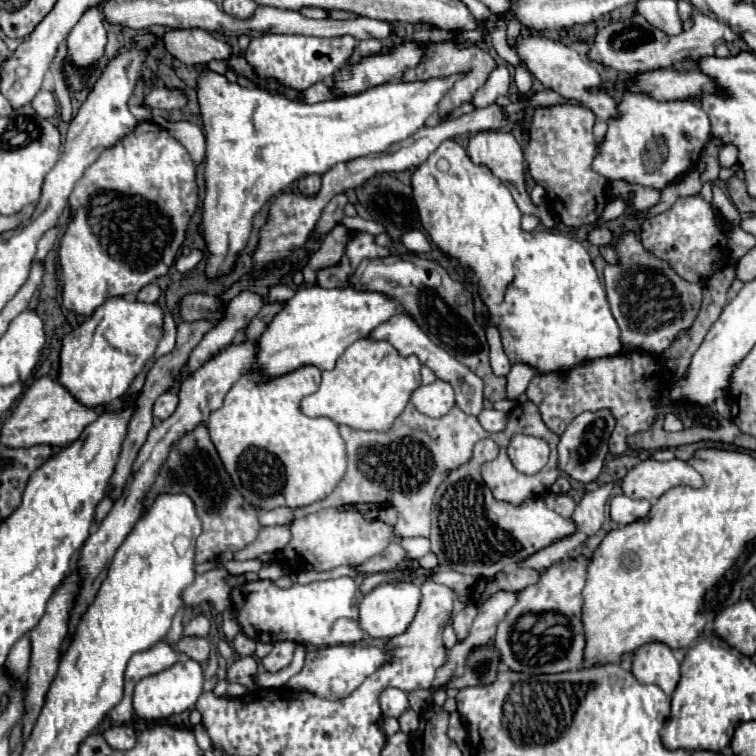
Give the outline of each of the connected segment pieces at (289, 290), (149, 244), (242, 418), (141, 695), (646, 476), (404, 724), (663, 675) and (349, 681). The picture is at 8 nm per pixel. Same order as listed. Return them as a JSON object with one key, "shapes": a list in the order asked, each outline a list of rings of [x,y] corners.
{"shapes":[[[[279,283],[277,287],[273,287],[273,289],[269,291],[267,301],[271,301],[271,303],[275,303],[275,301],[289,301],[293,295],[295,295],[295,289],[293,289],[293,287],[289,287],[289,285],[285,285],[285,283]]],[[[143,121],[133,133],[99,155],[75,185],[69,203],[73,203],[77,211],[59,243],[63,305],[69,311],[89,317],[103,301],[111,297],[131,297],[169,271],[185,239],[185,227],[197,207],[195,163],[187,149],[167,131],[153,121]]],[[[313,365],[299,367],[297,371],[291,371],[289,375],[273,377],[263,381],[261,373],[251,371],[243,375],[231,391],[225,395],[223,405],[209,415],[209,435],[213,445],[219,451],[219,457],[231,475],[235,487],[239,493],[255,507],[271,509],[271,507],[303,507],[309,503],[315,503],[323,497],[327,497],[335,485],[341,481],[347,457],[345,457],[345,443],[339,435],[337,423],[333,423],[329,417],[307,417],[301,413],[299,403],[305,395],[311,395],[319,389],[321,383],[321,371]]],[[[189,659],[185,663],[175,663],[173,667],[157,673],[157,675],[149,675],[149,677],[141,679],[135,685],[133,707],[135,707],[135,713],[139,719],[159,721],[159,719],[167,719],[175,713],[191,711],[201,693],[203,693],[203,669],[197,661]]],[[[643,459],[623,477],[623,493],[631,499],[659,499],[665,491],[677,485],[701,487],[701,475],[681,459],[655,461]]],[[[413,709],[405,711],[405,713],[399,717],[399,725],[401,725],[401,731],[409,735],[409,733],[417,731],[417,727],[419,727],[419,715],[417,715]]],[[[647,643],[633,653],[633,675],[639,683],[653,683],[671,695],[679,681],[679,661],[665,643]]],[[[335,645],[335,647],[323,647],[317,653],[311,651],[305,657],[303,669],[293,675],[287,681],[287,687],[293,691],[309,691],[321,699],[343,699],[345,695],[351,695],[367,675],[377,671],[381,663],[389,659],[389,653],[379,647],[359,647],[359,645]]]]}

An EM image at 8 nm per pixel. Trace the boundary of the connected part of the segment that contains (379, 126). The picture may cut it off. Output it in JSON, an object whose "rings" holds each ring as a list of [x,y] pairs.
{"rings":[[[203,69],[197,75],[197,101],[203,119],[203,131],[207,137],[207,155],[205,155],[205,205],[203,205],[203,227],[205,241],[211,253],[207,261],[207,275],[219,277],[231,271],[239,253],[243,251],[255,213],[265,205],[265,201],[291,185],[295,179],[301,179],[311,173],[327,173],[331,167],[343,161],[365,157],[371,153],[381,153],[393,143],[407,139],[417,133],[427,117],[437,113],[437,107],[445,93],[453,87],[457,79],[465,73],[429,79],[429,81],[411,81],[411,83],[387,83],[363,91],[353,97],[341,97],[321,103],[299,103],[283,95],[273,95],[263,89],[241,87],[239,83],[227,81],[225,75],[211,69]]]}

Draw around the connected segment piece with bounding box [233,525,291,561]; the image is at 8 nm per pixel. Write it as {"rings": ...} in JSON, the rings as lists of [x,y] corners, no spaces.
{"rings":[[[273,525],[273,527],[263,527],[257,541],[247,545],[243,551],[235,553],[235,561],[247,561],[255,559],[261,553],[277,553],[281,551],[291,539],[291,531],[287,525]]]}

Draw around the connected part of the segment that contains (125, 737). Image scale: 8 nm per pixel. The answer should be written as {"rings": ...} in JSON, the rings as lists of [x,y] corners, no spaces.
{"rings":[[[113,725],[103,731],[105,741],[113,749],[133,749],[135,747],[135,729],[131,725]]]}

